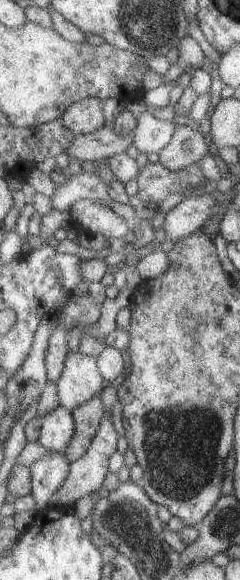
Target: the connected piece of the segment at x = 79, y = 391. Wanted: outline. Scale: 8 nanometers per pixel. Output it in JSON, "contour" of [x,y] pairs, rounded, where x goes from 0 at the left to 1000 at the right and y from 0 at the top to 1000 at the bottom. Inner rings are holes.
{"contour":[[[325,603],[279,617],[271,641],[242,660],[246,693],[313,709],[429,679],[454,660],[417,636],[417,617]]]}

